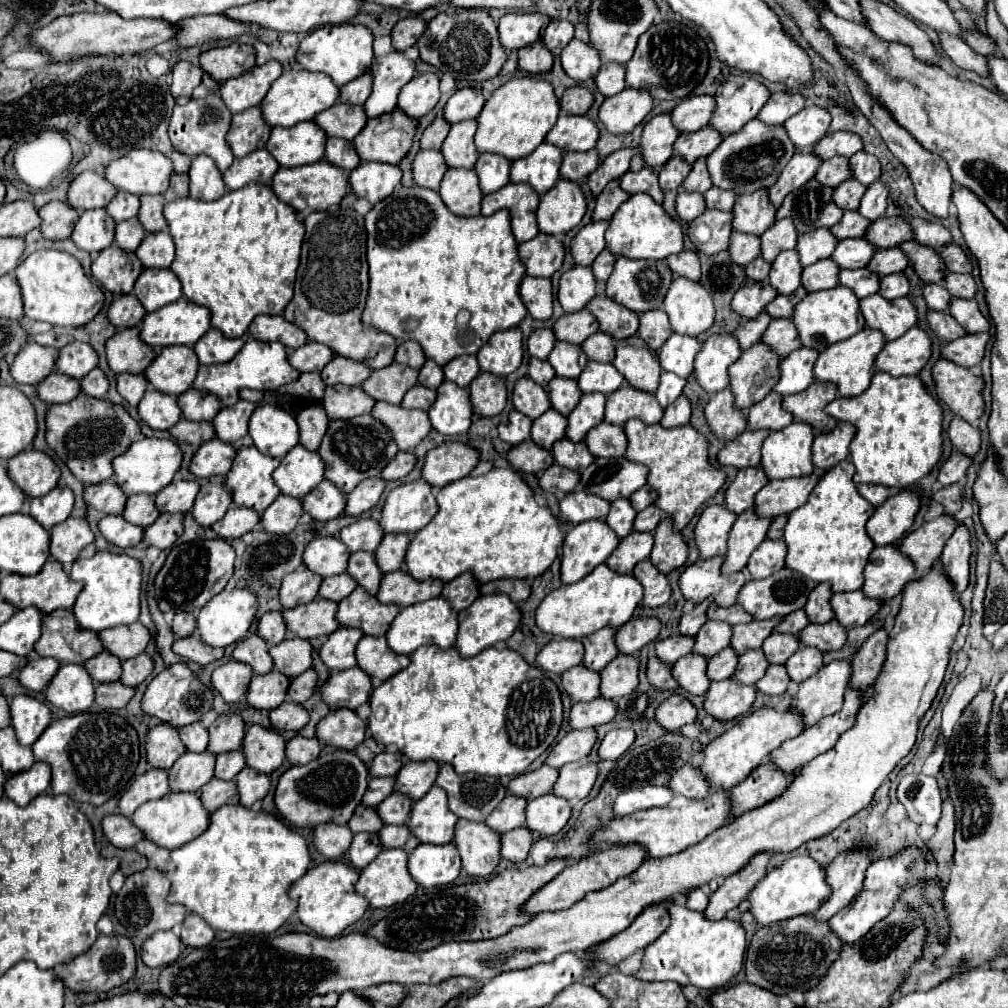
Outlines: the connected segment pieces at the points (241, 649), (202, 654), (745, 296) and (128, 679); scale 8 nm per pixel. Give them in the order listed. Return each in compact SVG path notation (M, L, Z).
M252 635L248 639L242 639L234 647L232 657L234 657L234 661L240 661L240 663L250 665L252 671L268 673L272 669L272 659L268 655L268 645L258 635Z
M190 635L190 637L174 641L174 653L178 657L182 657L184 661L194 661L198 665L208 665L208 663L220 659L224 655L224 649L206 647L196 635Z
M766 281L760 283L752 283L752 285L744 285L742 289L736 291L734 299L732 299L732 307L734 311L744 317L744 319L754 319L758 317L764 307L776 297L778 293L774 291L774 287Z
M142 653L134 659L128 659L128 661L122 661L122 675L120 675L120 683L122 685L128 685L128 687L138 687L150 673L152 673L152 659Z

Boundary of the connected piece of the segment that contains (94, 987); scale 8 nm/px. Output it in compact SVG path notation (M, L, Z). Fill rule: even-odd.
M100 935L84 955L78 955L70 963L54 967L54 973L58 975L58 979L62 979L64 987L78 993L90 993L90 991L106 993L132 979L134 971L136 971L136 951L132 941L124 935L110 935L110 937Z

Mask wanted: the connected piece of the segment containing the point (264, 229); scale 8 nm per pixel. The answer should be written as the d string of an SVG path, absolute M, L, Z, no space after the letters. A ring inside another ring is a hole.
M250 183L250 187L242 187L238 191L228 191L224 197L220 197L216 201L210 201L210 203L196 201L196 199L190 199L190 197L184 197L184 199L178 199L178 201L170 201L164 207L164 217L168 221L168 229L170 229L170 235L172 235L174 245L176 245L176 257L174 257L172 265L170 265L170 269L178 275L178 279L182 283L182 293L192 303L204 305L204 307L210 309L210 317L212 317L210 321L212 321L214 329L220 329L222 335L228 337L228 339L236 339L236 337L242 337L246 333L250 321L256 315L282 315L284 307L288 305L288 301L294 295L294 279L296 279L296 269L298 269L298 261L300 261L300 245L302 245L302 239L304 239L304 225L302 225L302 221L296 219L294 209L290 209L290 205L278 201L278 197L274 195L274 191L268 185Z

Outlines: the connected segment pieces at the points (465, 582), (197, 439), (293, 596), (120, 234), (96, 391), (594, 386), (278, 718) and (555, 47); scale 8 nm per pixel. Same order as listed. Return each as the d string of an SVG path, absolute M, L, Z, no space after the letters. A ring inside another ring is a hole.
M460 575L458 579L444 583L444 589L442 589L442 597L450 603L450 607L454 611L462 611L462 609L470 607L478 595L480 595L478 583L474 583L472 575Z
M180 419L172 429L170 429L172 437L176 441L186 441L186 443L192 443L192 445L202 445L204 441L210 441L214 437L214 427L212 423L206 423L206 421L186 421L186 419Z
M298 569L290 575L286 575L286 579L282 579L282 587L280 587L282 609L290 609L300 603L312 601L318 595L320 583L322 583L322 577L308 569Z
M128 219L128 221L120 221L116 223L116 235L114 235L114 243L122 249L122 251L136 251L136 247L140 245L144 237L144 227L138 223L138 219Z
M96 367L96 369L92 369L88 375L84 375L84 377L80 379L80 389L82 389L84 395L104 399L104 397L106 397L106 391L108 391L108 379L106 379L106 375Z
M588 361L582 375L576 379L582 393L594 393L600 391L604 395L610 395L620 387L624 377L610 365L610 363L596 363Z
M284 701L268 713L270 723L276 731L300 731L308 723L308 713L302 705Z
M554 19L554 21L550 21L550 25L546 27L546 33L544 33L542 43L544 43L544 47L546 47L550 53L556 55L558 51L562 51L562 49L570 43L572 37L574 37L574 25L568 23L568 21L558 21L558 19Z

